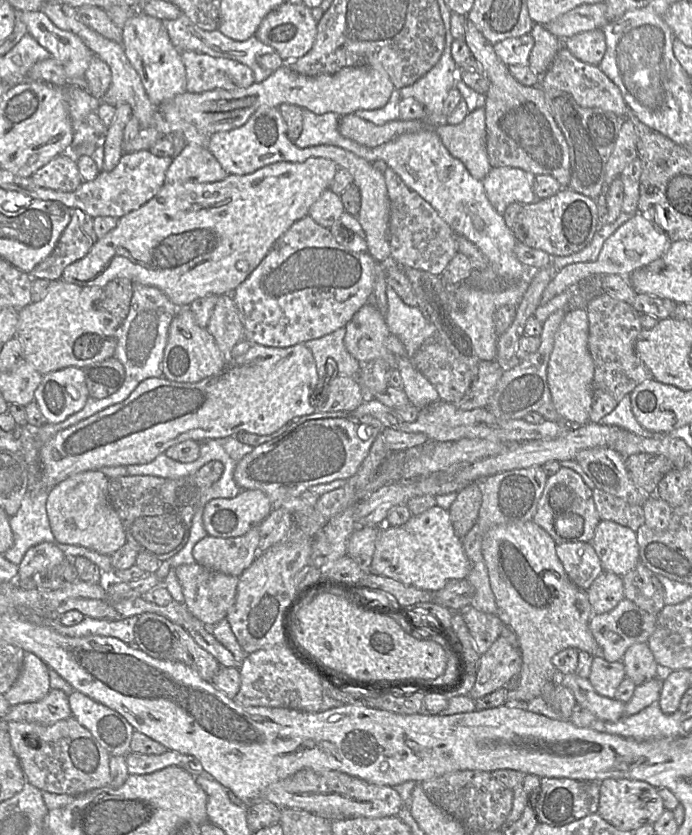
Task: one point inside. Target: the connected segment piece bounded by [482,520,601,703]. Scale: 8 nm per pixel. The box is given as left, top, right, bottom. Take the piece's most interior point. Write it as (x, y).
(535, 598)

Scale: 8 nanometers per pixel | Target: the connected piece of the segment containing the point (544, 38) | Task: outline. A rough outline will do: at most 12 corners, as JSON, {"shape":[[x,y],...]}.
{"shape":[[537,23],[528,66],[542,76],[563,41]]}

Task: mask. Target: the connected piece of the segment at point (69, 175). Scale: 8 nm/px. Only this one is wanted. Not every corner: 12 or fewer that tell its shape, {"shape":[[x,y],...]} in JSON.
{"shape":[[60,154],[30,177],[40,187],[75,191],[76,159]]}

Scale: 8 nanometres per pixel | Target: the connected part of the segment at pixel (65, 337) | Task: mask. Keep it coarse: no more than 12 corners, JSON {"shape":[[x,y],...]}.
{"shape":[[51,281],[19,311],[24,359],[45,375],[115,357],[103,288]]}

